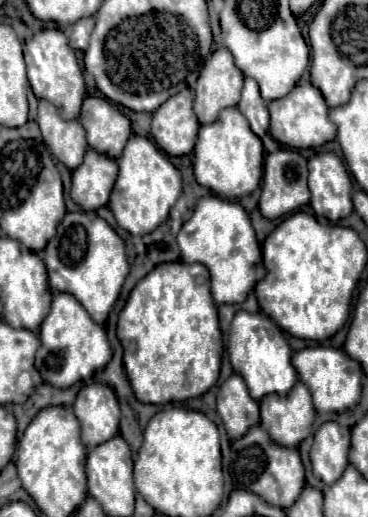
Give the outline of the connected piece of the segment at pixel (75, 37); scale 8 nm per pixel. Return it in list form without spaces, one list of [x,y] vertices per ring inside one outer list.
[[[82,18],[76,24],[70,26],[70,46],[74,50],[86,50],[88,48],[88,40],[90,40],[90,32],[94,28],[94,18]]]

